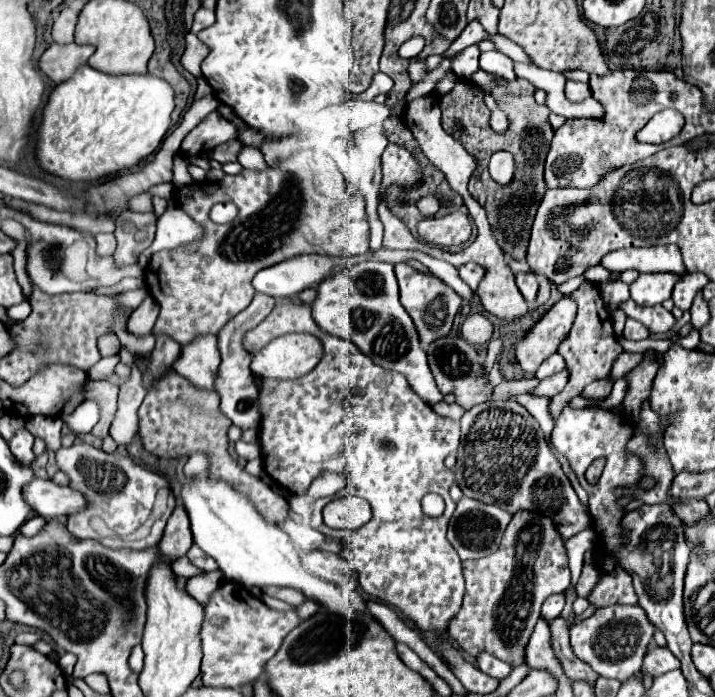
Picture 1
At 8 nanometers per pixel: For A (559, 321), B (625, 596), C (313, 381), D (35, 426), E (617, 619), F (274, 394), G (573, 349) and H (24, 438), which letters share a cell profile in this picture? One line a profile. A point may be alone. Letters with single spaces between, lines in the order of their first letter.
A
B
C F
D
E
G
H

